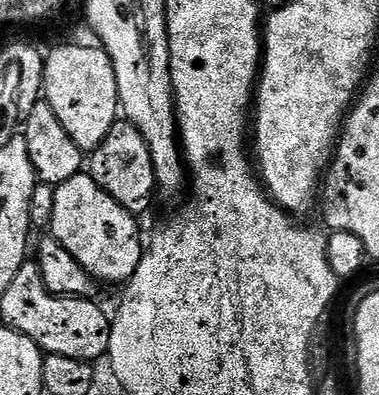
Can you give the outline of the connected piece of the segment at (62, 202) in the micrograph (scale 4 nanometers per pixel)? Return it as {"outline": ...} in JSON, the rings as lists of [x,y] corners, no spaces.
{"outline":[[[88,173],[70,177],[70,181],[59,184],[55,188],[55,193],[54,213],[50,224],[51,238],[57,239],[70,253],[70,257],[74,257],[74,261],[78,261],[78,265],[82,265],[82,269],[86,269],[86,273],[101,284],[127,284],[128,280],[134,277],[144,256],[145,244],[142,239],[140,243],[140,227],[136,224],[139,223],[137,216],[130,214],[122,205],[118,205],[118,201],[114,201],[110,193],[100,188]]]}

